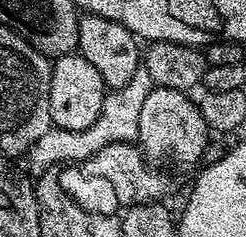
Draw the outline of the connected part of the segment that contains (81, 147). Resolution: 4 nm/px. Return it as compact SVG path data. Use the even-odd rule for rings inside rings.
M143 65L138 67L131 82L123 88L112 90L106 94L103 107L100 108L99 118L95 119L90 127L84 128L83 131L67 131L56 128L53 135L45 134L43 139L38 141L38 146L29 149L27 160L29 160L30 169L34 172L32 174L43 174L56 166L55 163L58 160L61 161L60 163L86 161L91 155L98 154L111 143L134 142L138 135L140 109L143 108L144 100L147 99L154 87L151 75L148 74L145 67ZM53 146L55 149L51 151L50 148Z

